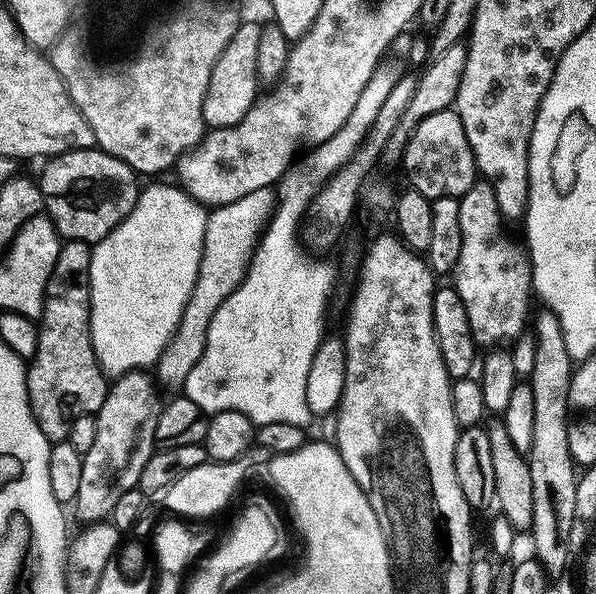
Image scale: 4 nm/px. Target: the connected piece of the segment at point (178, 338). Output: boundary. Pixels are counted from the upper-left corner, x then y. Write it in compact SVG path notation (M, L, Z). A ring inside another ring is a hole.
M265 187L256 189L245 197L240 197L239 201L213 208L207 214L204 253L192 297L189 298L188 305L185 306L184 313L181 315L176 333L152 368L153 378L163 392L168 391L170 395L178 395L185 390L188 373L200 359L204 345L207 344L208 325L211 324L216 309L236 290L246 275L246 267L257 246L260 232L273 214L277 201L275 190Z

